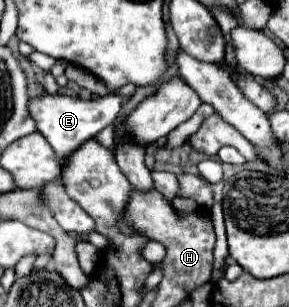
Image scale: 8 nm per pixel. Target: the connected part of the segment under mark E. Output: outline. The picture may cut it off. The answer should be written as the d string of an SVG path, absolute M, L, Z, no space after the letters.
M42 94L42 96L32 98L32 102L28 102L28 114L32 114L32 120L36 122L38 132L54 148L58 162L62 162L80 144L94 138L102 128L106 128L108 124L112 124L116 120L122 100L124 98L116 96L116 94L108 94L104 98L94 98L94 100L72 98L66 94Z

